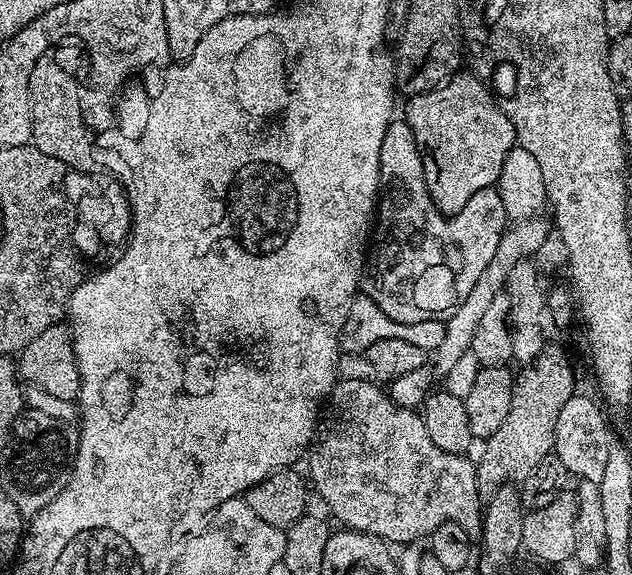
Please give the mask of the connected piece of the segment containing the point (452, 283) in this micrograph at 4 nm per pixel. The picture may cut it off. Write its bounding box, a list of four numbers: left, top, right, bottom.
[363,119,508,323]

